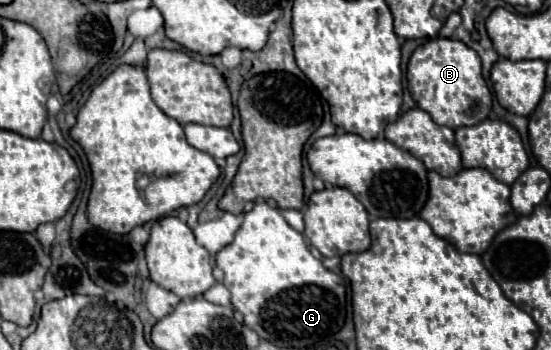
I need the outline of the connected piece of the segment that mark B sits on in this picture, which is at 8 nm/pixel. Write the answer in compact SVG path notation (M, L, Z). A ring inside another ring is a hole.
M432 38L420 44L408 62L408 90L414 102L426 110L432 120L440 126L452 130L460 126L472 126L484 120L492 108L492 94L482 78L480 56L460 40L450 38ZM474 106L474 114L470 114Z

